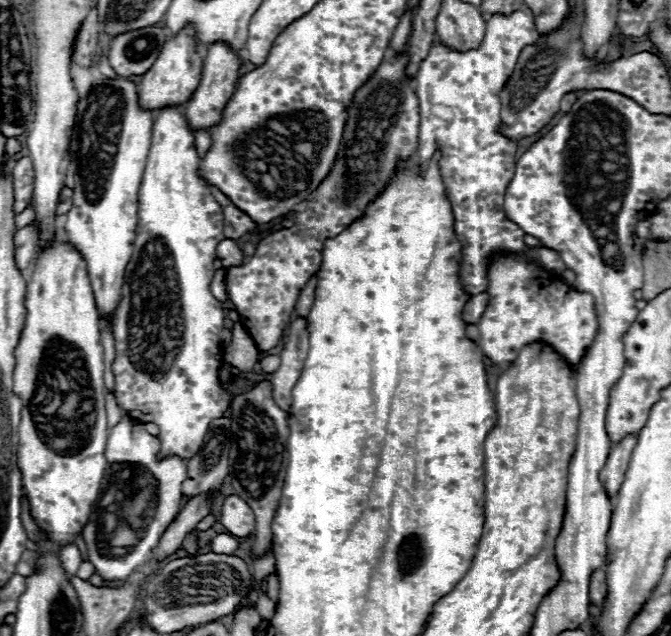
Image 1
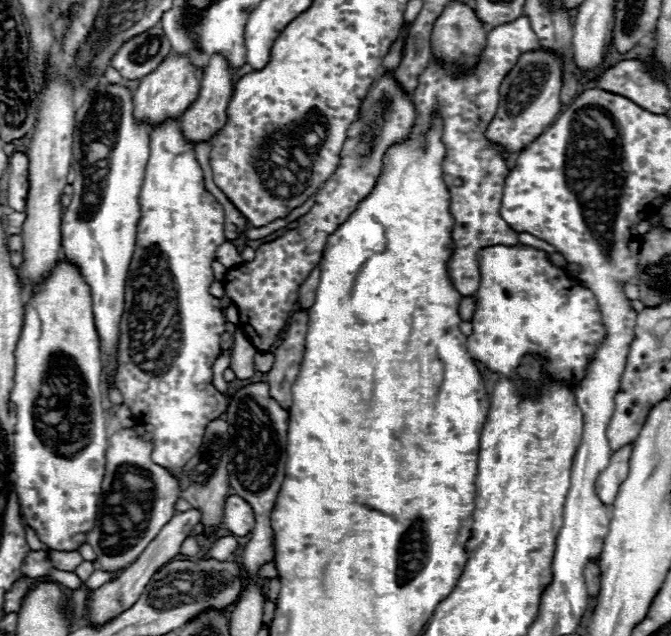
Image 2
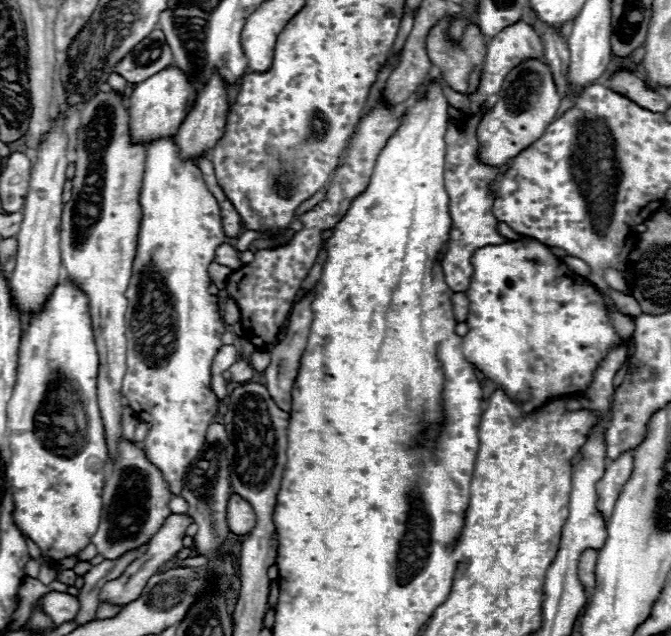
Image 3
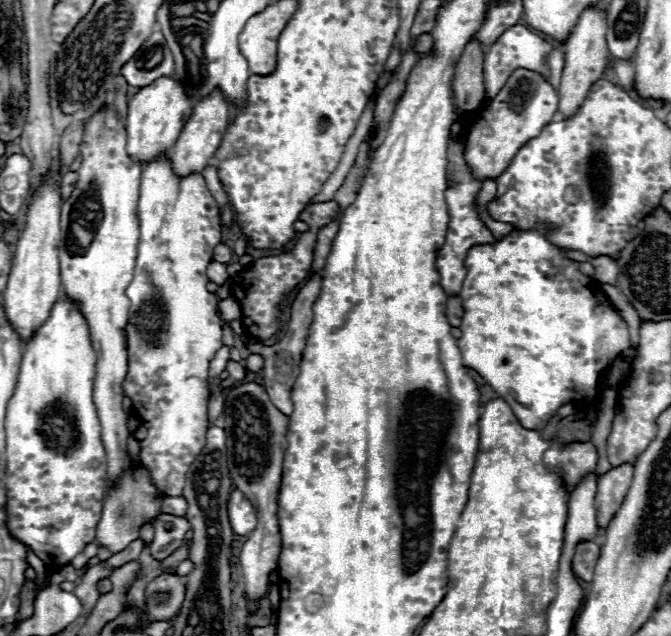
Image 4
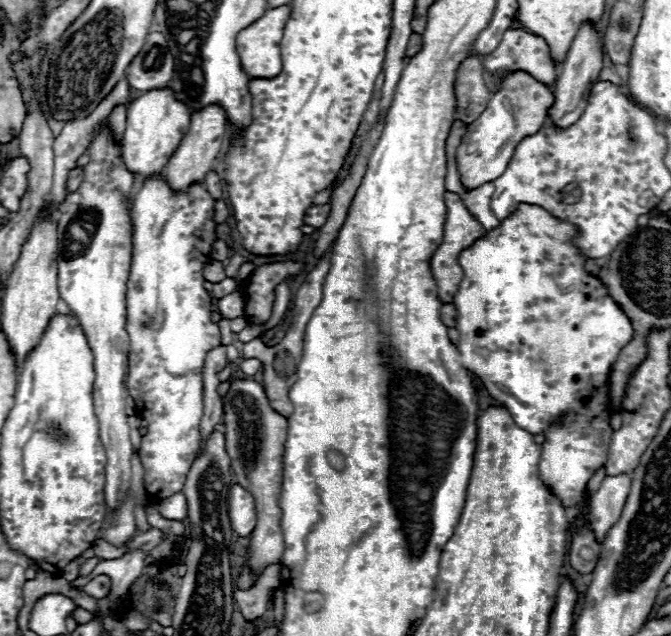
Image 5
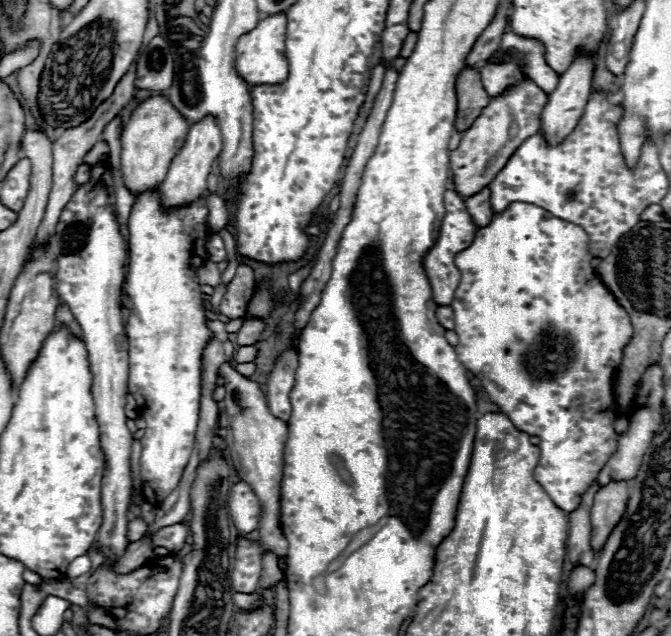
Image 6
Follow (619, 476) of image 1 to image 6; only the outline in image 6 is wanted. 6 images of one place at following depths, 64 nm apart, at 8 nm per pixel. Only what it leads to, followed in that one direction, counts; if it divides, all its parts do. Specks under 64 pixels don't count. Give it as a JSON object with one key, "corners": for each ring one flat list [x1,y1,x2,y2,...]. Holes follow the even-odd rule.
{"corners":[[610,482,602,486,596,496,594,496,594,506,592,506,592,548,600,550,612,528,622,520,624,510,628,504,628,482]]}

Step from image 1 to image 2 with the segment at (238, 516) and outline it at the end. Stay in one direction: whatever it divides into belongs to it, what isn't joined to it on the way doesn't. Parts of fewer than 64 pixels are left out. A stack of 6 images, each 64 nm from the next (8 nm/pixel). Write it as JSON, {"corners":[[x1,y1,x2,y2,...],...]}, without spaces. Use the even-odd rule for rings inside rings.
{"corners":[[228,496,224,504,222,524,234,536,250,534,254,528,254,512,250,504,246,504,246,500,242,500,240,496]]}

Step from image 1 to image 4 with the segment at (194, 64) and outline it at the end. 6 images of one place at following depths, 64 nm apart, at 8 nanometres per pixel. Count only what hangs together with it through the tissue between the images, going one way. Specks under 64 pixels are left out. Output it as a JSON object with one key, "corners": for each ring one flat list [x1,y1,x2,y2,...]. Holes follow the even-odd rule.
{"corners":[[160,76,154,84,140,88,128,102,128,116,126,116,126,136,128,144,126,150,130,156,140,158,142,162,152,160,160,152,170,154,174,142,178,140,182,126,192,114,192,98,186,96,182,84,172,76]]}

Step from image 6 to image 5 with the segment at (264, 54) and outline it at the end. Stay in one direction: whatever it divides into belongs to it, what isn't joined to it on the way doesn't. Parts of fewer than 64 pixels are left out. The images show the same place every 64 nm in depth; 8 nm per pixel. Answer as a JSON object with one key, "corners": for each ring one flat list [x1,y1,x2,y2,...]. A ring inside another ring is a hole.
{"corners":[[284,4,282,8,268,8,250,28,244,28,238,34,236,50,242,60,242,68,250,78,274,78,282,70,282,58,280,58,280,40,284,34,284,26,290,18,290,6]]}

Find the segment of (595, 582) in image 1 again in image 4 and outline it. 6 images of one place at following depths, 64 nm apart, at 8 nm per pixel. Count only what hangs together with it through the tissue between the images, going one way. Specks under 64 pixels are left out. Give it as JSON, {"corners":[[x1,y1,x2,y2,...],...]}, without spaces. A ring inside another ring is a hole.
{"corners":[[594,542,578,544,572,560,572,568,578,574,578,578,582,578,584,582,592,582,592,572,598,556,600,556,600,544,594,544]]}

